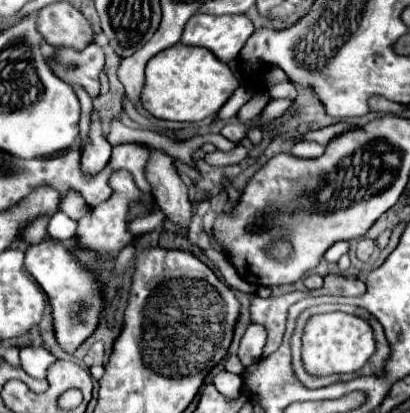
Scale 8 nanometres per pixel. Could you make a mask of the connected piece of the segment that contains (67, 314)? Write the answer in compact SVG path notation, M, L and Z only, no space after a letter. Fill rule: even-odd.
M41 242L35 246L29 246L25 252L25 268L27 272L39 282L39 286L49 296L49 304L53 308L53 326L57 334L57 342L61 348L69 354L77 350L77 346L89 338L97 326L99 312L103 308L99 284L95 280L95 274L87 268L83 268L65 246L57 242Z

